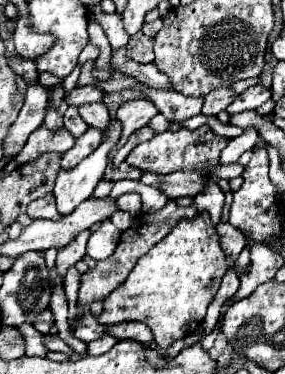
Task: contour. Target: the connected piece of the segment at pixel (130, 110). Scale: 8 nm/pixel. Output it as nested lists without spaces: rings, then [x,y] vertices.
[[[133,99],[133,101],[127,101],[127,103],[119,105],[117,119],[123,123],[123,131],[121,131],[121,141],[117,143],[117,149],[119,149],[121,143],[127,141],[127,137],[133,131],[145,127],[149,123],[149,119],[155,117],[157,113],[159,113],[157,107],[149,99]]]

